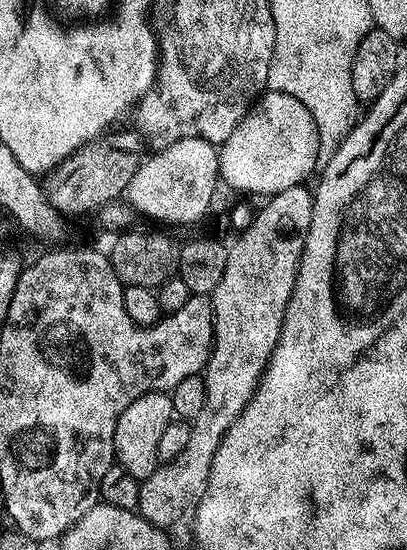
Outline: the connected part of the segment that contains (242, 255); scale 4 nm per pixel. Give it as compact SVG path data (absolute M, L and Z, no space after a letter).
M303 185L284 189L270 196L264 202L267 204L252 214L251 223L238 232L239 240L230 244L221 285L217 285L217 289L209 297L215 337L211 340L211 355L207 359L207 366L201 372L205 381L205 409L201 409L201 417L191 423L191 440L185 453L181 453L181 457L173 463L160 465L139 484L137 510L154 527L171 529L187 510L192 510L191 502L194 499L199 501L206 496L209 473L213 469L213 457L217 457L217 449L223 438L238 421L239 415L247 408L255 390L259 388L259 381L267 370L267 362L270 361L273 349L281 337L285 309L291 300L293 285L301 265L301 255L305 249L305 237L309 237L309 221L313 221L314 200L314 194Z

